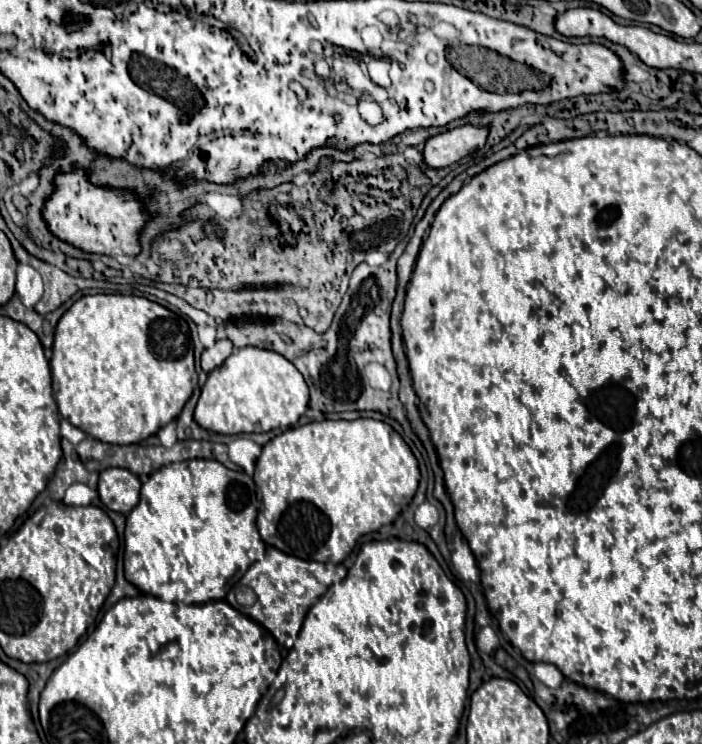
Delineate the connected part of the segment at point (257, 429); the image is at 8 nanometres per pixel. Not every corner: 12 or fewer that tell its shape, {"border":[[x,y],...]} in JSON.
{"border":[[235,349],[209,373],[195,421],[267,433],[307,411],[283,355]]}

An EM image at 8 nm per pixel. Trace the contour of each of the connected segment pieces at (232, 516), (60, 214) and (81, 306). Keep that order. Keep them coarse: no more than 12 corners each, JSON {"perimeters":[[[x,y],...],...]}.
{"perimeters":[[[155,471],[127,517],[125,579],[225,599],[266,544],[247,473]],[[57,175],[43,211],[89,253],[135,257],[145,213],[133,193]],[[85,295],[55,327],[63,419],[139,443],[197,387],[185,319]]]}

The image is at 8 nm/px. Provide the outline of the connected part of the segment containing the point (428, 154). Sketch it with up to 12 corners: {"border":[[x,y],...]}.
{"border":[[461,125],[431,137],[423,157],[441,169],[481,149],[489,129]]}

